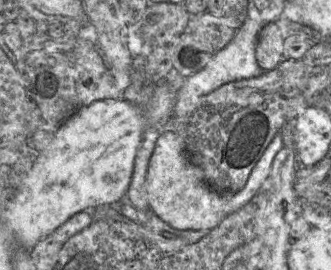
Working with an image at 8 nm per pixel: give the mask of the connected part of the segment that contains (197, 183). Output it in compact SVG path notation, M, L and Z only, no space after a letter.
M162 130L156 140L148 164L146 192L149 207L153 213L178 230L212 229L226 216L228 194L217 192L206 184L201 169L189 160L182 138L172 130Z

